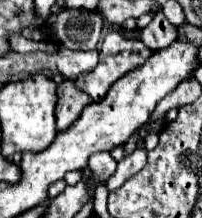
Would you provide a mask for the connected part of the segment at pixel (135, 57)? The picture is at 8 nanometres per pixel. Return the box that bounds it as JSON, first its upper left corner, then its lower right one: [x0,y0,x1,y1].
[75,32,151,102]

